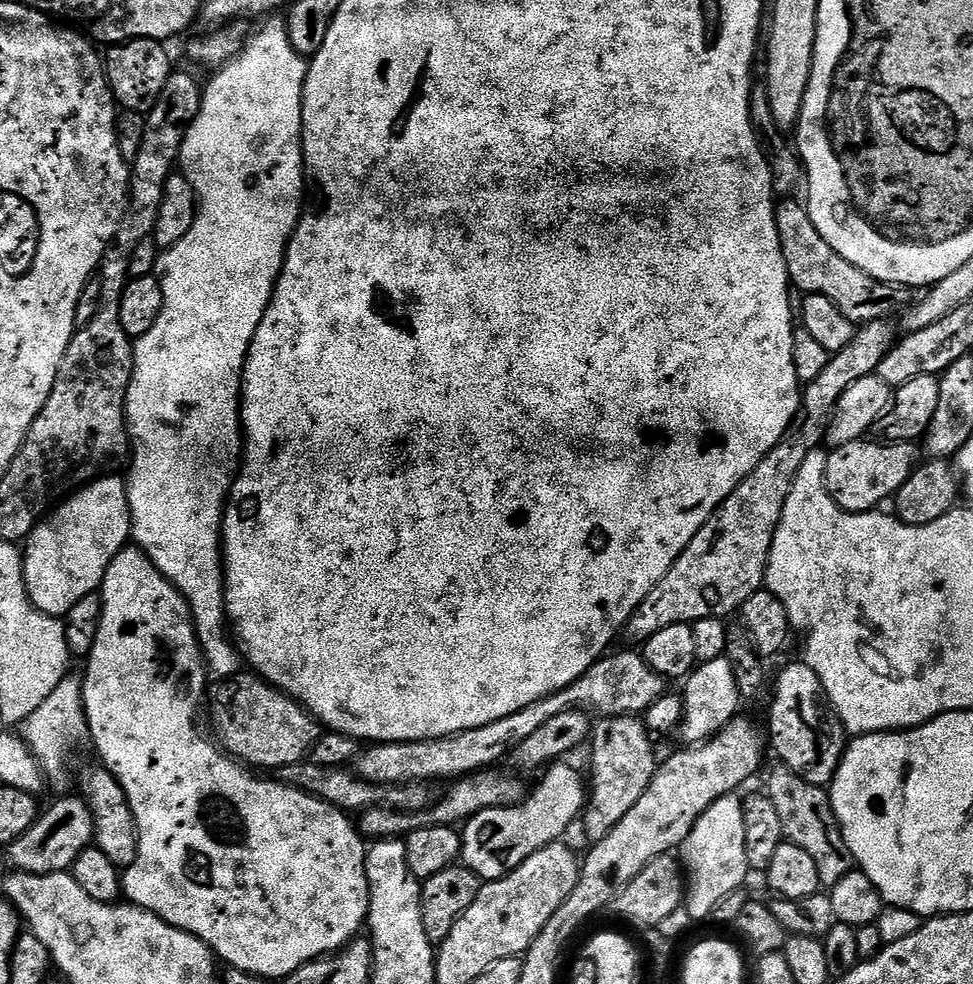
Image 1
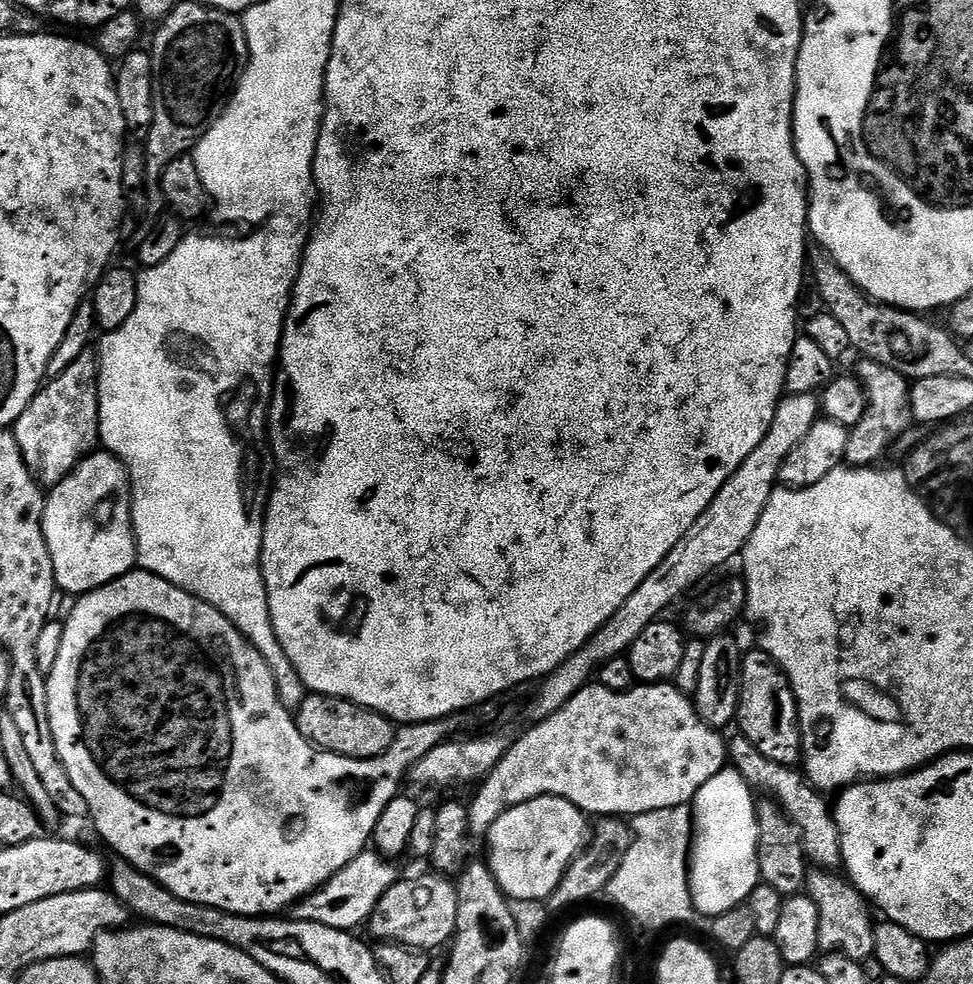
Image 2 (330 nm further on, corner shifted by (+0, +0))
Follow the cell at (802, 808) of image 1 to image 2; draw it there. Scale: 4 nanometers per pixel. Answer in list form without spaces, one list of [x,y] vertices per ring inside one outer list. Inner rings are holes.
[[[812,870],[808,874],[806,894],[814,906],[818,906],[818,942],[821,953],[841,952],[846,954],[846,958],[861,962],[873,959],[876,933],[876,924],[872,920],[873,909],[851,880],[836,870]]]

